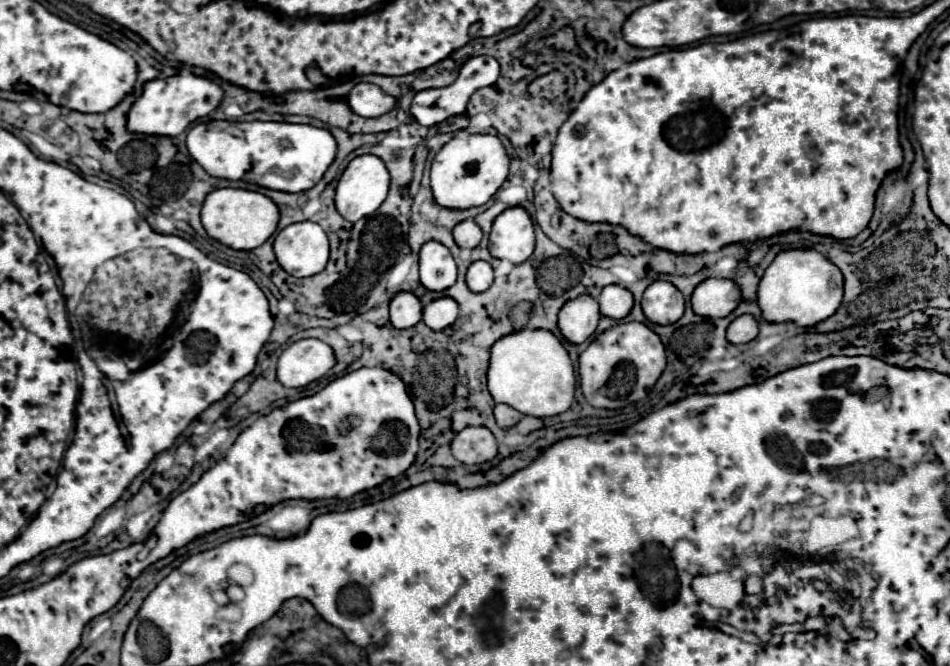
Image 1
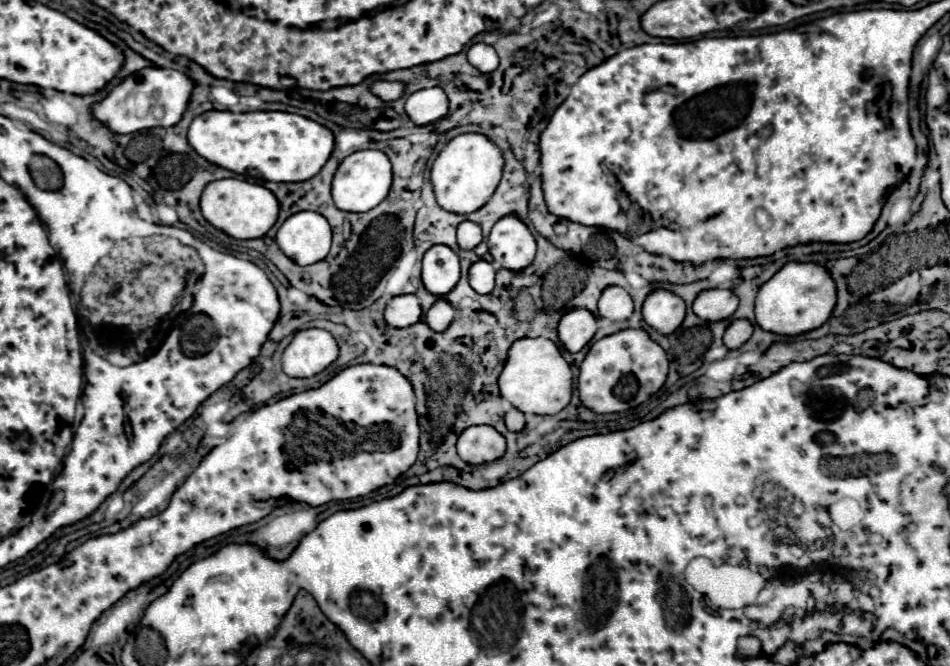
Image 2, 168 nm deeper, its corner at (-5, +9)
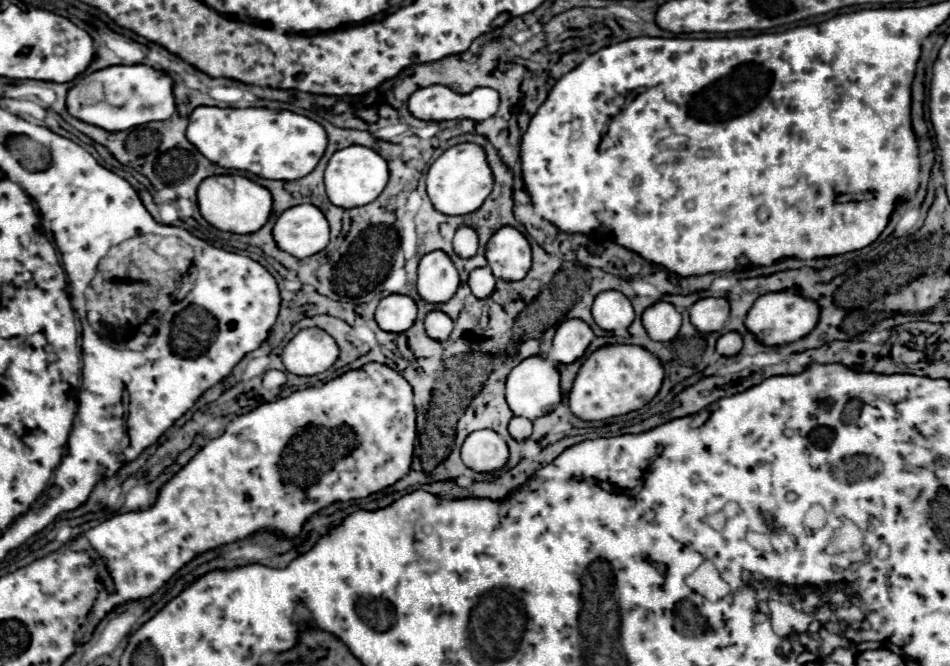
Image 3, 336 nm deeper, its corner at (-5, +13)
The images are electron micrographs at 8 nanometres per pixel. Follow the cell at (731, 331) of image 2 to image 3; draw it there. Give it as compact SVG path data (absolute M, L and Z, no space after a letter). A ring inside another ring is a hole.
M726 332L724 336L718 338L716 350L724 356L734 356L742 350L742 336L738 332Z

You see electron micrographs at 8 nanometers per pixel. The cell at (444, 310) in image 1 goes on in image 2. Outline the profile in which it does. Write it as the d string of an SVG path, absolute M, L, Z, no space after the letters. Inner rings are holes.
M440 298L440 300L428 310L426 322L428 322L428 326L430 326L434 332L444 332L444 330L450 326L450 322L454 320L454 314L456 314L456 310L454 310L446 300Z

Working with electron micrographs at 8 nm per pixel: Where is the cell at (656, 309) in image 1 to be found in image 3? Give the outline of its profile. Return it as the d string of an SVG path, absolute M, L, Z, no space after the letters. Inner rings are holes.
M658 300L656 304L652 304L644 310L642 324L652 340L668 342L668 340L676 338L680 324L682 324L682 316L674 304Z

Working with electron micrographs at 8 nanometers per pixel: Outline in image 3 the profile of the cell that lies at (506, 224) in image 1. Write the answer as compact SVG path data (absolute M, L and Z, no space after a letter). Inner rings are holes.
M502 226L488 240L486 258L496 278L522 280L532 264L532 248L520 230Z

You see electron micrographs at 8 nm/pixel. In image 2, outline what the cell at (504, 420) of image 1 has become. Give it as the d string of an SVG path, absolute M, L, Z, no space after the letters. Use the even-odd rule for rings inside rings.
M510 408L506 412L506 428L510 432L520 432L520 430L524 430L524 426L526 426L524 414L520 410L516 410L516 408Z

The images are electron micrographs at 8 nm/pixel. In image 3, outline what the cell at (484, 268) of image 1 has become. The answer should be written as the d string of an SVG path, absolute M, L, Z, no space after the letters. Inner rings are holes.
M488 266L476 268L470 272L468 286L476 298L488 298L494 292L494 284L496 284L496 278Z

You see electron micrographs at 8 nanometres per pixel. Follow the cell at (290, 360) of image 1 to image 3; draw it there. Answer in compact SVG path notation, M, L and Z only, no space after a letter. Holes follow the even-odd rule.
M320 328L300 330L284 348L282 362L288 372L314 376L330 368L338 358L338 344Z

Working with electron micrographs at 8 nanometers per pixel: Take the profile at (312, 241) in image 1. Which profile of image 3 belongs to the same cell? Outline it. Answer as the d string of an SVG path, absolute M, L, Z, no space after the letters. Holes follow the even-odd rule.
M298 204L284 210L274 224L274 240L278 248L300 260L324 250L328 238L328 220L312 204Z

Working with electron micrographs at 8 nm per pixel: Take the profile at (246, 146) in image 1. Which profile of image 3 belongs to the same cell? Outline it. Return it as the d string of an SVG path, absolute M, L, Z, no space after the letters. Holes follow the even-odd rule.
M200 106L190 114L186 136L208 160L222 168L246 170L272 180L298 180L310 174L320 162L328 142L328 136L318 122L290 110L268 108L240 110Z

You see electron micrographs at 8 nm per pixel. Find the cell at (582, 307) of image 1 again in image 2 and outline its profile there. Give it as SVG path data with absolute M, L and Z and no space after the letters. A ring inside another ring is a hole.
M570 310L558 324L558 338L568 352L580 352L596 334L596 320L588 310Z

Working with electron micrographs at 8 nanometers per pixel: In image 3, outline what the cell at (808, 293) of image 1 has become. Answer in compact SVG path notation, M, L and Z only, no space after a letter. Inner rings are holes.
M790 286L780 292L768 292L758 296L746 316L746 328L754 332L756 338L766 346L782 346L810 334L818 324L818 318L820 318L820 304L802 296L800 288Z

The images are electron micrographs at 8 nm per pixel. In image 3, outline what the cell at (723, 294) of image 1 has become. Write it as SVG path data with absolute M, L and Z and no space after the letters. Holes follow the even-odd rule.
M700 298L690 308L690 320L698 328L698 332L716 332L724 326L724 322L730 316L730 304L726 298Z

